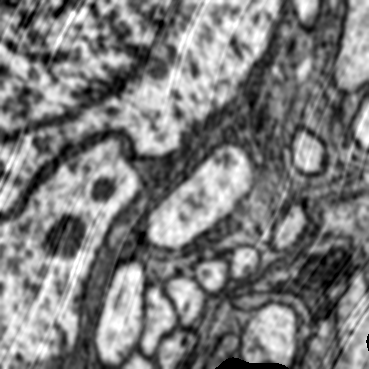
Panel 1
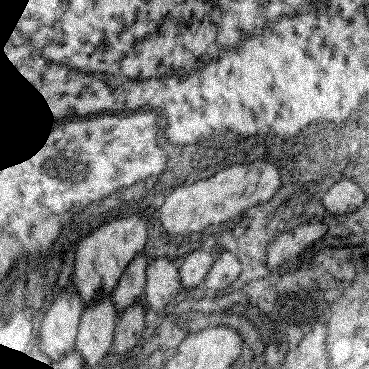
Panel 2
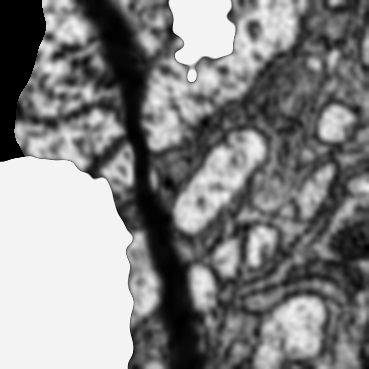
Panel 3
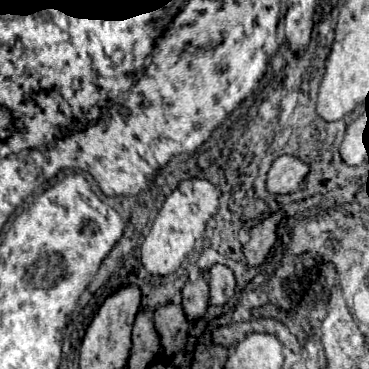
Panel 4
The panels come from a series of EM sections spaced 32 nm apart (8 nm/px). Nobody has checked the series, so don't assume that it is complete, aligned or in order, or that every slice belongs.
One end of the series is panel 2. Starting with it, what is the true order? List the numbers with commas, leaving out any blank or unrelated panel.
2, 3, 4, 1

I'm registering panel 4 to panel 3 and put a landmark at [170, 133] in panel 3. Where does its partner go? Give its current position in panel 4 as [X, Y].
[121, 176]

